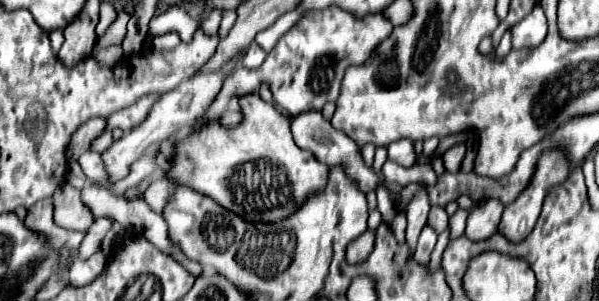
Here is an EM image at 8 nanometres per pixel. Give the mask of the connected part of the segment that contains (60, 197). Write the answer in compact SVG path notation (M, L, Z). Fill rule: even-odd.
M65 183L57 189L53 196L54 221L69 230L85 232L93 224L93 216L89 208L81 200L80 191Z

